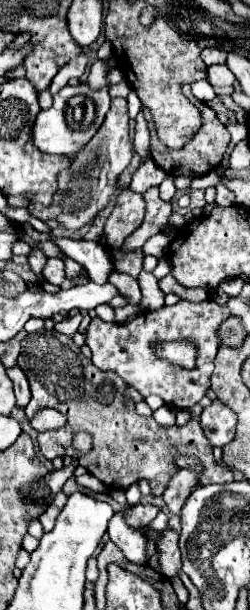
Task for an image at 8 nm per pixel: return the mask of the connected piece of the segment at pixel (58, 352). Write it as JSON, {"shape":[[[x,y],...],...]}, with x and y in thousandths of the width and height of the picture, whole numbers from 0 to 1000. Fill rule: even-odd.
{"shape":[[[184,538],[112,548],[88,557],[72,600],[104,610],[128,639],[128,656],[96,669],[104,682],[128,685],[168,669],[224,669],[272,685],[248,705],[152,711],[152,731],[184,751],[208,754],[224,748],[304,748],[280,728],[288,715],[312,705],[344,705],[368,711],[376,725],[360,744],[320,751],[320,761],[432,800],[504,803],[552,784],[584,784],[608,810],[640,813],[680,780],[704,774],[688,751],[720,744],[784,748],[816,761],[824,774],[808,793],[896,793],[936,787],[936,777],[912,764],[856,757],[840,725],[816,718],[792,685],[736,698],[640,698],[616,692],[616,685],[552,682],[536,659],[504,656],[512,630],[456,616],[456,610],[392,607],[368,590],[336,590],[320,567],[304,567],[280,551]]]}

